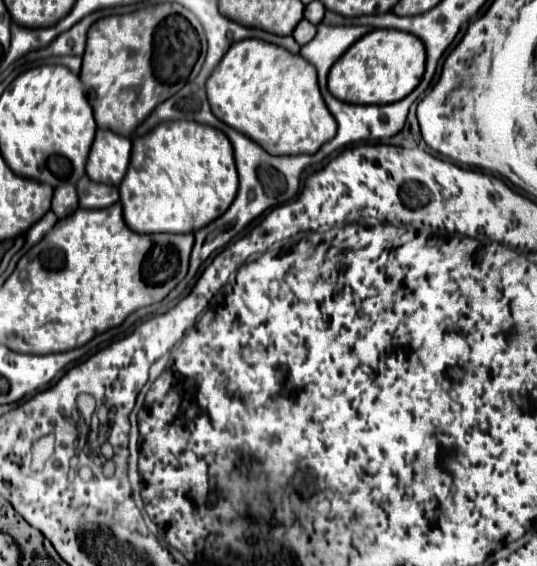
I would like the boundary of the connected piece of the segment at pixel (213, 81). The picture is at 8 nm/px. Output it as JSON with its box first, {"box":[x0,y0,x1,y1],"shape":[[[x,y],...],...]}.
{"box":[207,40,337,156],"shape":[[[243,40],[231,44],[223,60],[217,64],[215,72],[207,78],[207,98],[211,110],[221,122],[243,132],[247,138],[265,148],[265,152],[271,152],[275,156],[315,154],[337,132],[337,122],[331,112],[327,112],[327,106],[321,98],[313,64],[309,64],[299,54],[291,54],[285,48],[263,40]]]}

